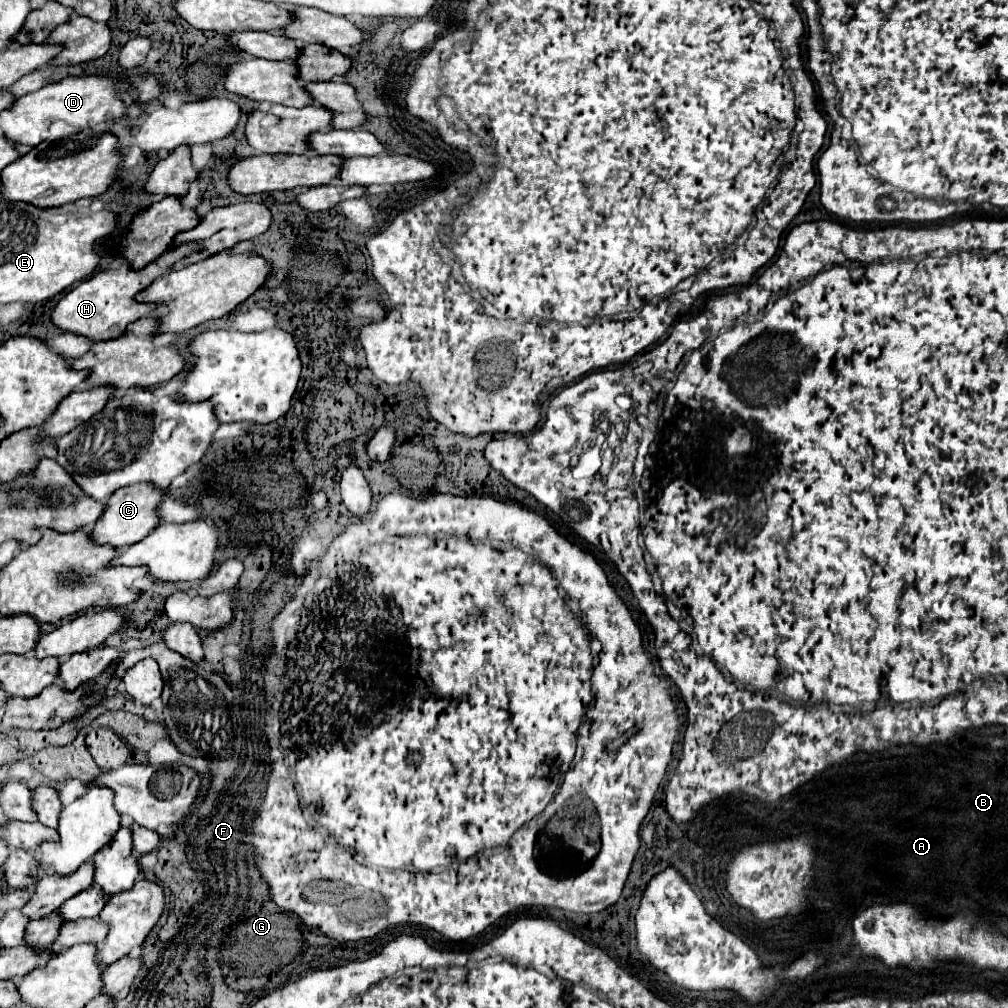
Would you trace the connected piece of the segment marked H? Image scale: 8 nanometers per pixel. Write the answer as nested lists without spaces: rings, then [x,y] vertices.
[[[182,244],[182,246],[174,246],[170,248],[164,256],[158,256],[156,260],[152,260],[152,264],[140,268],[140,270],[132,270],[128,264],[110,270],[110,272],[98,272],[92,278],[76,284],[74,288],[68,290],[68,294],[56,304],[54,312],[52,312],[52,324],[60,330],[84,336],[92,342],[98,340],[110,340],[110,338],[118,338],[122,336],[122,332],[126,330],[126,324],[136,322],[142,316],[152,314],[158,306],[156,304],[138,304],[134,300],[134,296],[146,288],[150,282],[154,282],[156,278],[160,278],[168,266],[172,266],[174,262],[178,262],[182,256],[190,254],[194,250],[192,244]]]

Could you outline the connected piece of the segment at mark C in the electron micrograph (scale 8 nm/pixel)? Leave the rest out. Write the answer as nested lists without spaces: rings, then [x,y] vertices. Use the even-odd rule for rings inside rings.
[[[136,484],[136,486],[116,490],[108,498],[108,502],[104,504],[104,512],[102,512],[100,520],[96,520],[96,524],[94,524],[92,532],[90,532],[90,538],[94,540],[94,544],[100,544],[100,546],[110,544],[116,550],[140,542],[158,524],[156,506],[162,500],[162,496],[164,496],[164,492],[154,488],[152,484]]]

